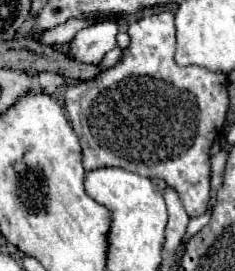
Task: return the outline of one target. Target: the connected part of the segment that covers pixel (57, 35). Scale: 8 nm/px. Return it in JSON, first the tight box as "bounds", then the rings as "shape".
{"bounds":[43,18,93,46],"shape":[[[77,18],[75,22],[67,22],[67,26],[59,26],[59,30],[49,30],[47,34],[43,34],[43,44],[53,46],[53,44],[67,44],[71,42],[71,38],[75,36],[75,32],[79,32],[81,28],[93,24],[91,18]]]}

